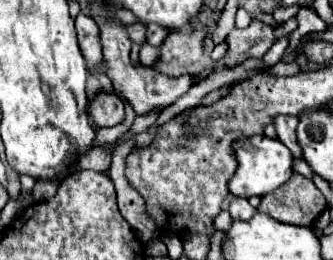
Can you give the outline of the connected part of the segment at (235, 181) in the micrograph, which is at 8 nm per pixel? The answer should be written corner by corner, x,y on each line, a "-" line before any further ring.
266,135
248,137
248,139
242,139
242,141
236,141
234,151
236,151
240,165
234,173
234,177
230,179
228,189
236,197
252,197
252,195
262,197
266,193
272,193
282,183
286,183
288,177
294,173
292,171
292,153
278,139
268,139

